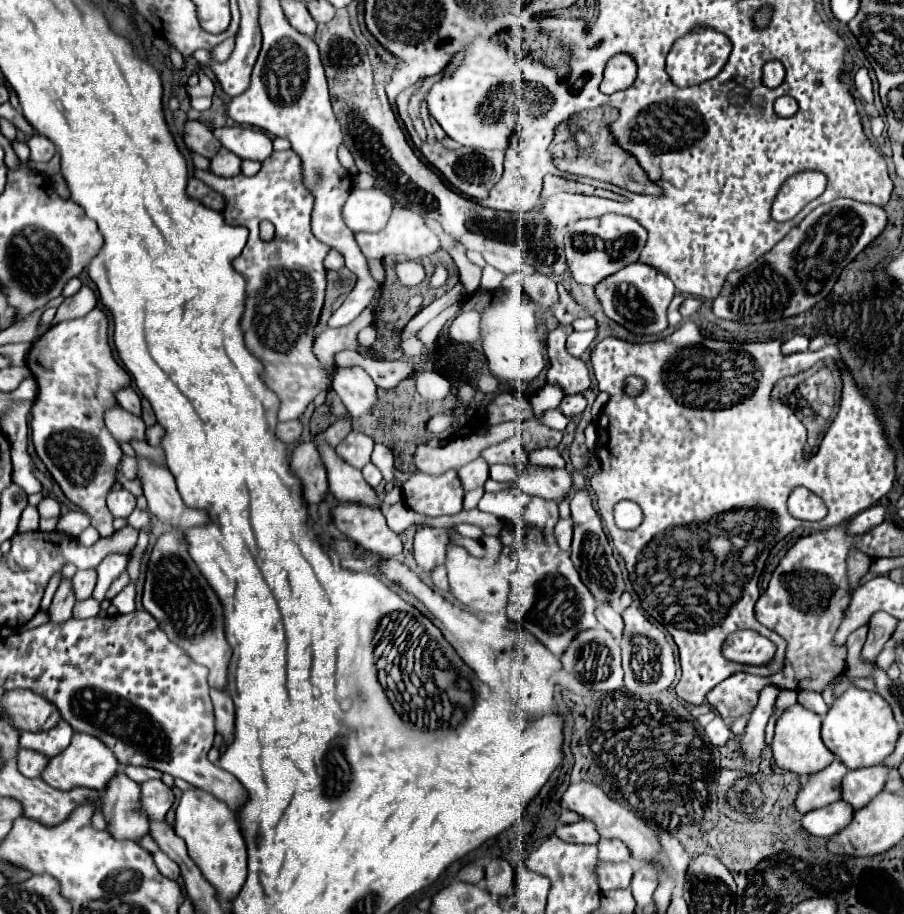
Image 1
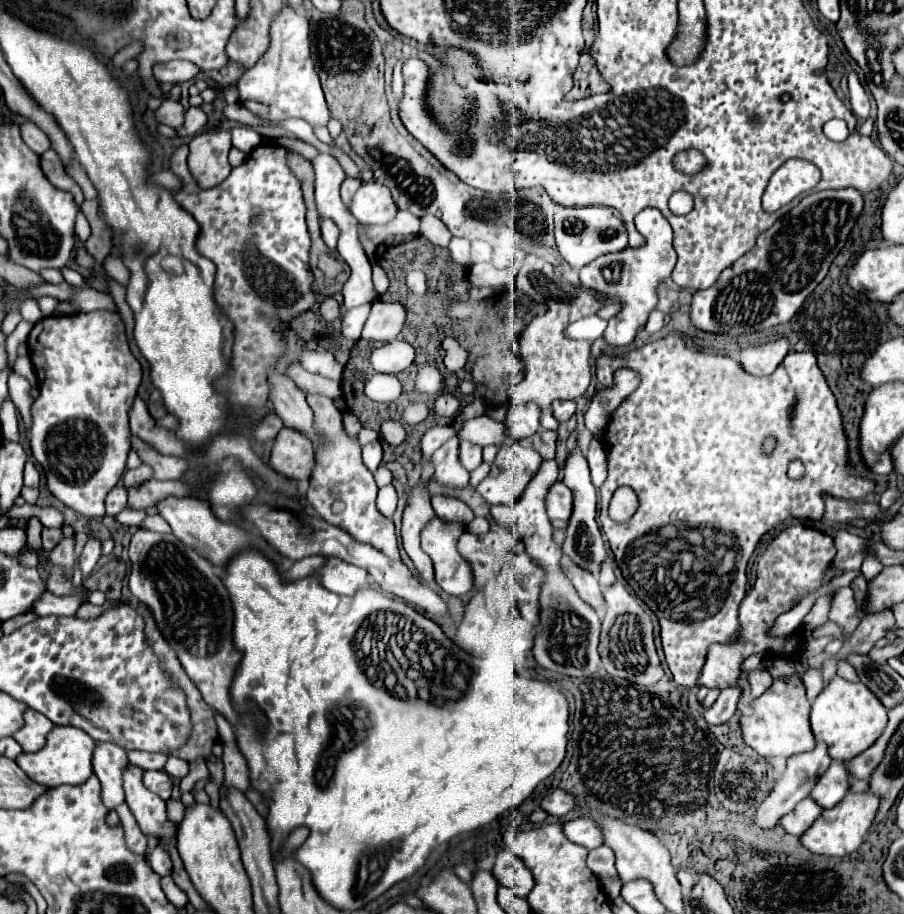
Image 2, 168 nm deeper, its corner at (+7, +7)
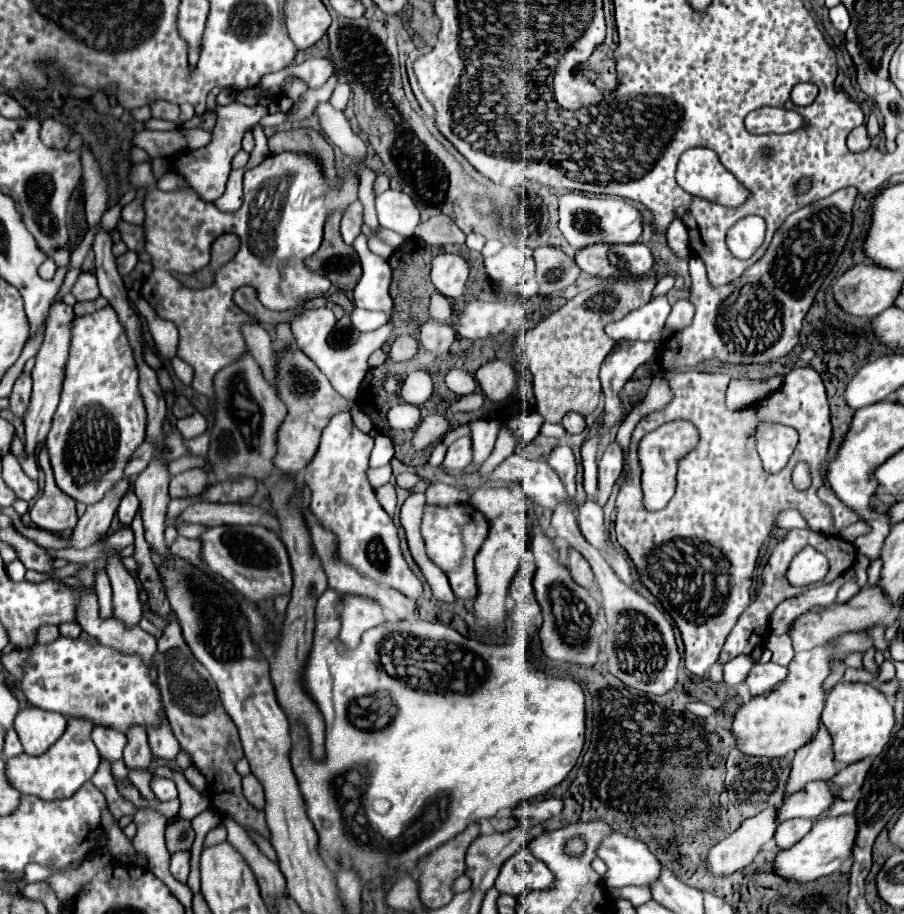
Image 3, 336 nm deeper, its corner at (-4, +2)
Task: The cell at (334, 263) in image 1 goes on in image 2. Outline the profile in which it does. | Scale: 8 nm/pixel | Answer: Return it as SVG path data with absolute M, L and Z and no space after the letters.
M325 219L325 221L321 223L321 237L323 237L323 241L325 241L325 245L327 245L329 249L337 249L339 229L335 227L335 223L333 223L333 221Z

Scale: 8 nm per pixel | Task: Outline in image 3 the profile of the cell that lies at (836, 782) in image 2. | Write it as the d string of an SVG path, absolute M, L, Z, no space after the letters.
M808 782L800 792L788 796L776 810L776 822L790 818L810 818L814 820L836 800L836 792L830 782Z

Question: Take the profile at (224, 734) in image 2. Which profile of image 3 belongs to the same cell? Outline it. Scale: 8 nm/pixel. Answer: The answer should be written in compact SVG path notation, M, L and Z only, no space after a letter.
M248 774L242 780L242 788L244 788L244 798L254 806L254 808L264 808L264 790L262 784L256 780L256 776Z

